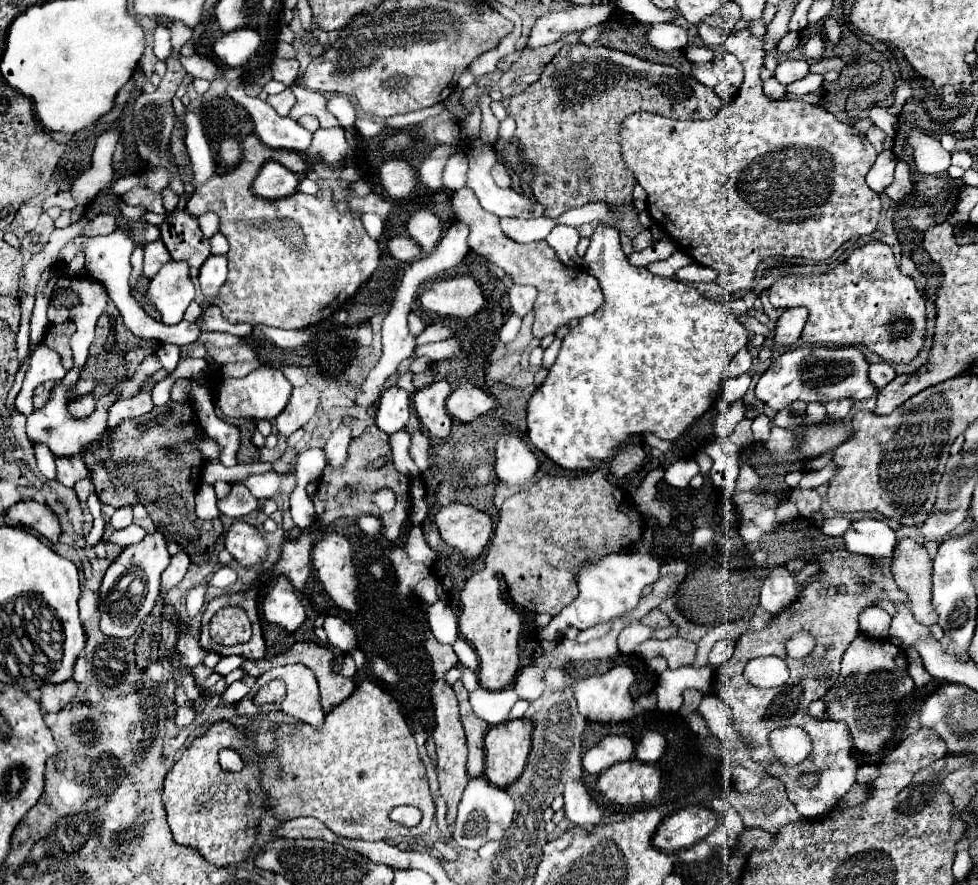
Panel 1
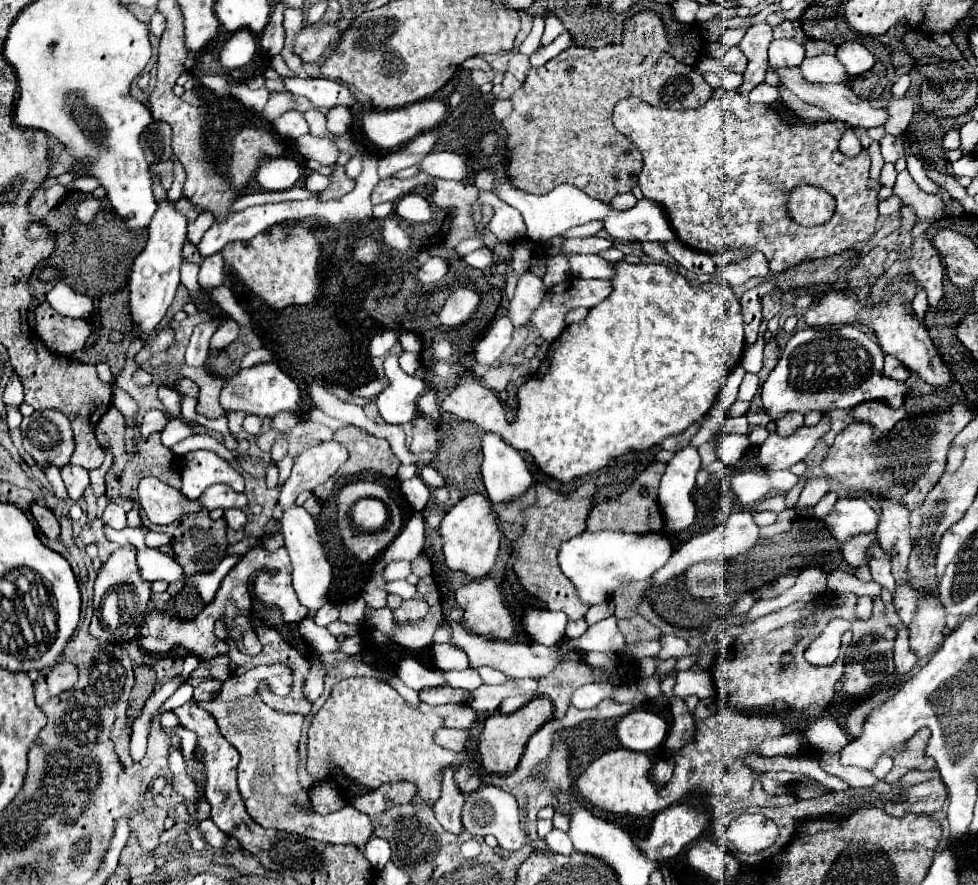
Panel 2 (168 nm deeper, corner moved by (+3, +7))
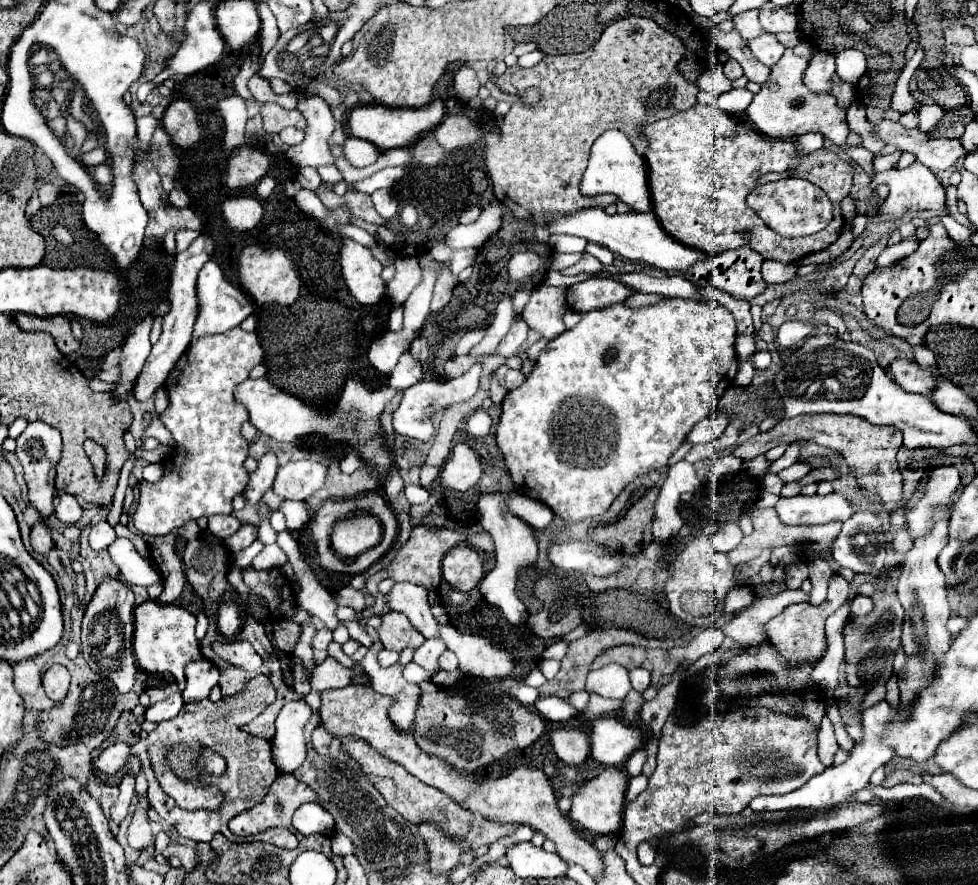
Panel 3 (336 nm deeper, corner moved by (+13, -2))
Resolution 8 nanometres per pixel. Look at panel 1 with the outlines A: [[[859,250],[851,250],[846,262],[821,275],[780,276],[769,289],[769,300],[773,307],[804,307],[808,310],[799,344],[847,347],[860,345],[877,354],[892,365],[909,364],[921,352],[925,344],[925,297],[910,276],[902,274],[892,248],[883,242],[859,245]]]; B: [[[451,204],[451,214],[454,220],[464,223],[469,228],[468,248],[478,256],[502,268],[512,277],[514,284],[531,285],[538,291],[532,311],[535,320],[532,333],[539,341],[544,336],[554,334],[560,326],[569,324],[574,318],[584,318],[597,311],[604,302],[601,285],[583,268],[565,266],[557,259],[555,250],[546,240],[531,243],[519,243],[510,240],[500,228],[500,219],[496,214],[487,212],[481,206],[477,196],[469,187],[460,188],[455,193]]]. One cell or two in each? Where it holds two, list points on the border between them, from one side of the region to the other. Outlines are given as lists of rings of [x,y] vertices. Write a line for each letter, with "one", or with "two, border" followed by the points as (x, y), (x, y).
A: one
B: one

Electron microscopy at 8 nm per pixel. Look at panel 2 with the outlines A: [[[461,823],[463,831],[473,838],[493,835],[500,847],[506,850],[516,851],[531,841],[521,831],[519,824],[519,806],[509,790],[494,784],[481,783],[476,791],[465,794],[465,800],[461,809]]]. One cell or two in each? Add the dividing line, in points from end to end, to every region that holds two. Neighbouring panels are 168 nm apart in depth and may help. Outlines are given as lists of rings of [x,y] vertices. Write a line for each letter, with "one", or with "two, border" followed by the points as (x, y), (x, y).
A: one

